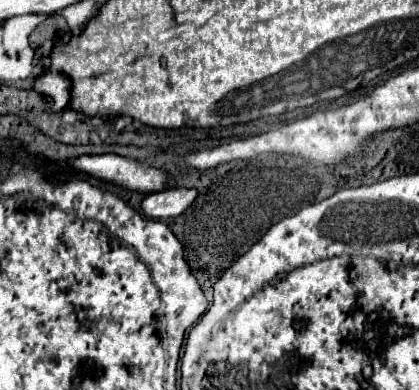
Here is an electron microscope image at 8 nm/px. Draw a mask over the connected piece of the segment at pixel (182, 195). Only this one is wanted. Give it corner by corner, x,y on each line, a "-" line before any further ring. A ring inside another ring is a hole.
166,189
148,195
142,201
144,215
150,219
168,219
182,215
196,199
196,189

